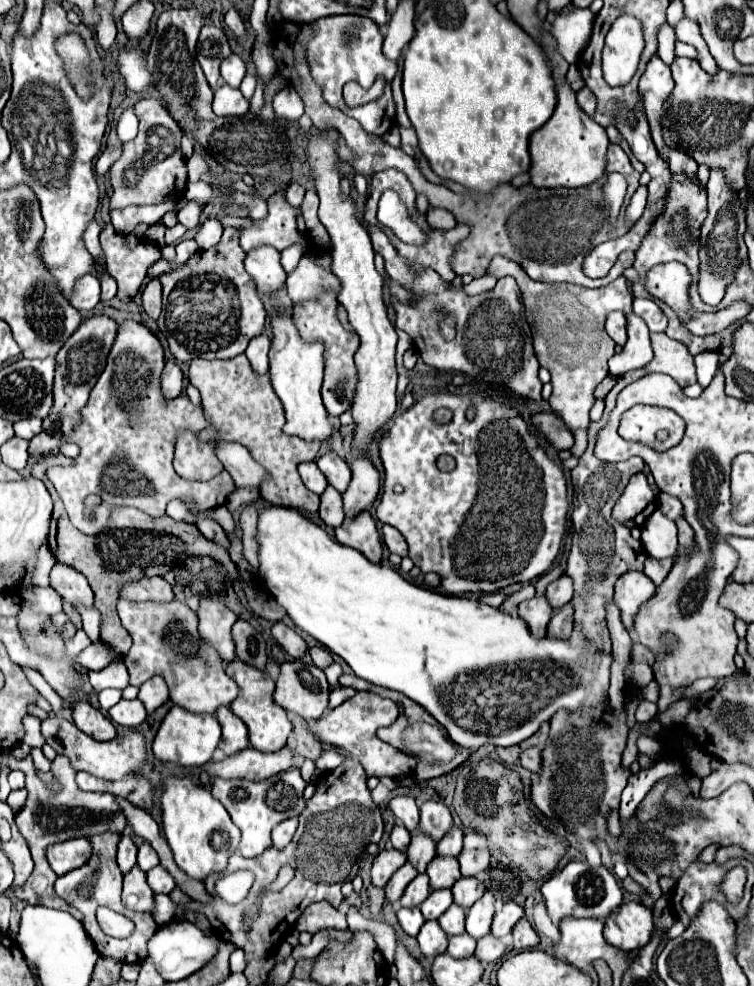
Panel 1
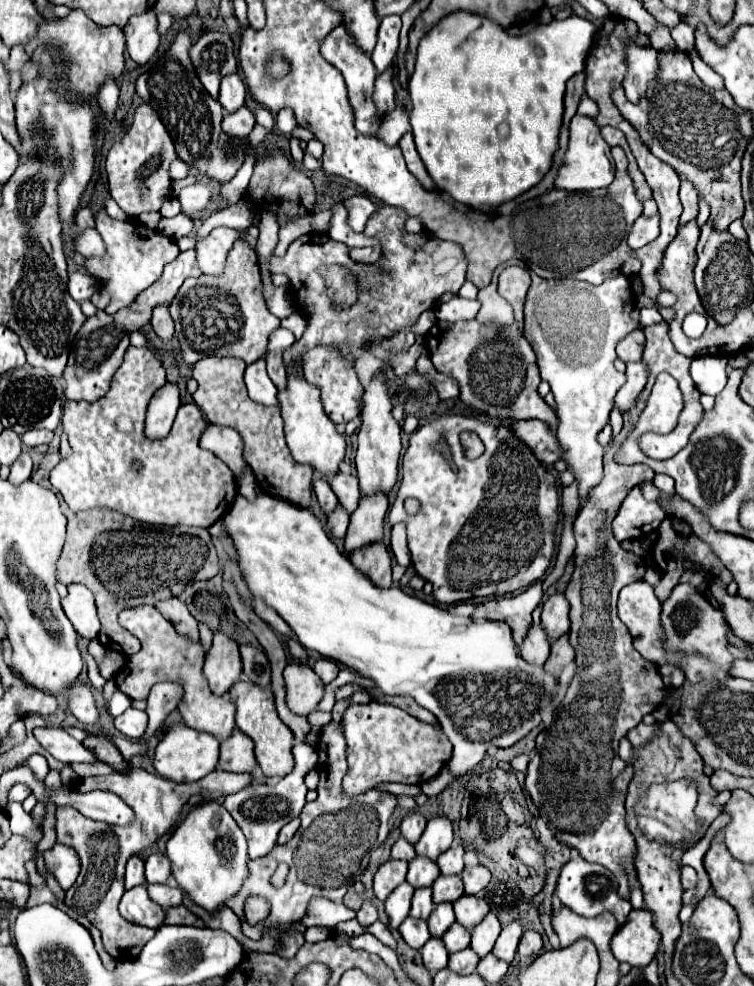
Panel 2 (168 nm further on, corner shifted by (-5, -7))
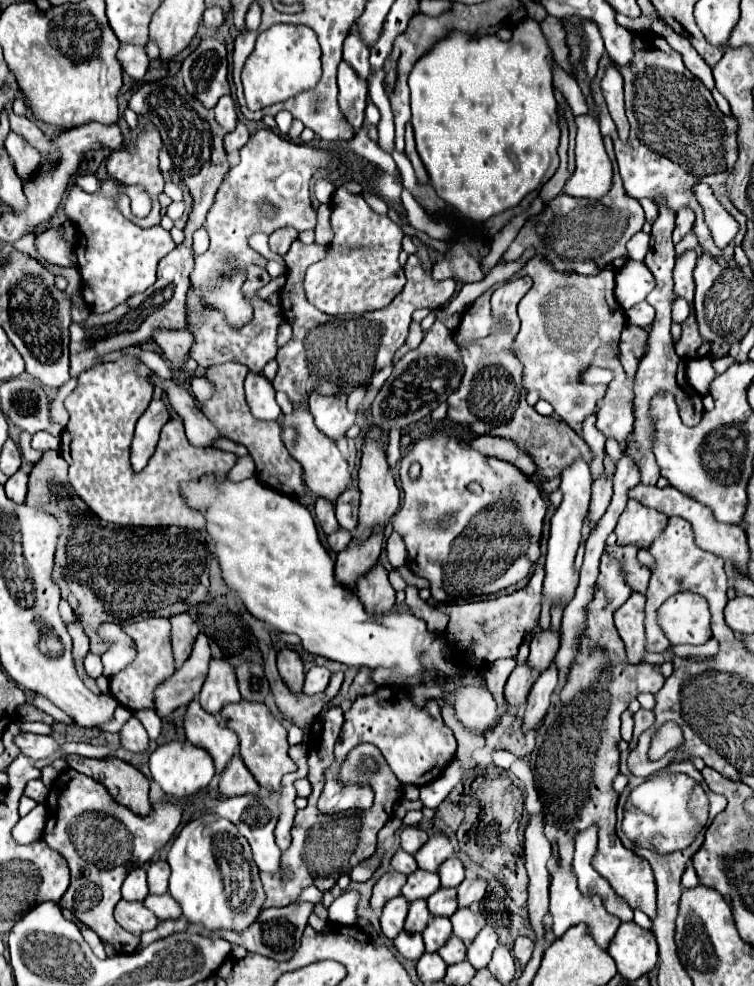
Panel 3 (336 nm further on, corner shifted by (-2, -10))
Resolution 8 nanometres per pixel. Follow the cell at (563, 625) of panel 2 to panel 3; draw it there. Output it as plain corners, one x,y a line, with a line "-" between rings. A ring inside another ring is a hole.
537,630
531,640
531,654
529,654
529,668
533,668
533,674
545,672
555,654
559,650
559,632
553,630

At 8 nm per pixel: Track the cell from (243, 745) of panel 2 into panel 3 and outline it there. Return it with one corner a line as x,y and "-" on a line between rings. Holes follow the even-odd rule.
235,754
229,766
221,774
219,794
225,798
225,796
241,796
241,794
253,794
253,792
261,792
261,788
255,782
253,774
245,768
239,754

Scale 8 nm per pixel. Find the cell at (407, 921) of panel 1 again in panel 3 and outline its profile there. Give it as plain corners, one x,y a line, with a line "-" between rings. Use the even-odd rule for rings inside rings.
403,930
403,932
393,940
393,944
395,944
397,952
399,952
403,958
413,960
413,962
417,962
417,960
423,956
423,952
425,952
425,944
423,944
421,934
409,934
409,932

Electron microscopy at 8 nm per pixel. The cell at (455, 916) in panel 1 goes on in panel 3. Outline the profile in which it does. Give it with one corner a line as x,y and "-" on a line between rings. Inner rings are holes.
451,936
451,940
441,948
439,956
445,960
445,964
451,966
451,964
457,964
457,962
465,960
467,948
465,948
465,944
457,936

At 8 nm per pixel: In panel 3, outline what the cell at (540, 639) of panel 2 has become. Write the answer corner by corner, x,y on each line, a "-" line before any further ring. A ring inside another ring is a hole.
525,662
525,664
519,664
519,666
511,672
511,676
509,676
507,684
505,684
505,702
507,702
505,714
507,714
507,716
511,716
511,718
517,718
517,716
519,716
521,706
525,704
527,694
529,694
529,690
531,690
535,678
537,678
537,676
531,672
531,668
529,668
527,662

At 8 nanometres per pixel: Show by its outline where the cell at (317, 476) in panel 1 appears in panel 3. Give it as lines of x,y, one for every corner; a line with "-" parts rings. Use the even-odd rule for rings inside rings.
317,498
315,514
317,514
317,520
319,520
319,524
321,524
321,528
323,528
323,532
327,536
333,534
333,530
339,528
337,518
335,518
335,506
333,506
333,502
329,502
325,498

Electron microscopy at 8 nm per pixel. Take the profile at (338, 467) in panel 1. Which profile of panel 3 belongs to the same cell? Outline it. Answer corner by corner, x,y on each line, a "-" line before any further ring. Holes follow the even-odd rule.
349,488
337,498
335,510
337,510
337,520
341,528
349,532
357,528
357,508
359,508
359,490
357,488

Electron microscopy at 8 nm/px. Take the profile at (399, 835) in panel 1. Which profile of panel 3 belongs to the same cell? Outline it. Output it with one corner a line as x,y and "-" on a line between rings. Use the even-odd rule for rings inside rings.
397,850
397,854
393,856
393,860
391,860
391,866
397,870
397,872
401,872
401,874
413,874
415,870
417,870
417,862
415,862
415,858
411,856
411,854
407,854
407,852
403,852
403,850

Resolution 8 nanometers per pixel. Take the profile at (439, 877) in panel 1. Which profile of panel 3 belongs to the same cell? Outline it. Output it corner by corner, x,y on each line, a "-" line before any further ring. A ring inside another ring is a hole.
439,888
427,898
429,912
433,916
453,916
457,910
457,892
453,888

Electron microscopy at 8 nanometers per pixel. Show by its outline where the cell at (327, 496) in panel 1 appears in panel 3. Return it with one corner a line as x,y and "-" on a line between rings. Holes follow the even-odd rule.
339,528
339,530
333,532
331,536
327,536
327,544
329,544
329,548
335,550
335,552
345,550
351,540
353,540
353,536
351,536
347,530
343,530
343,528

